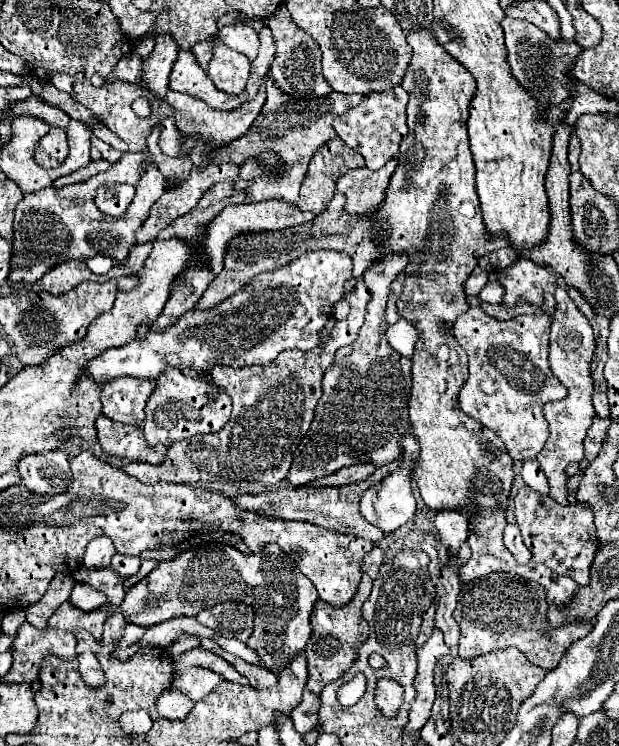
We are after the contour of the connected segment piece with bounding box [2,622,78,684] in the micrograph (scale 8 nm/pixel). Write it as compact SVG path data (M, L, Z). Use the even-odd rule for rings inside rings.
M24 622L14 640L14 664L2 682L34 682L44 658L56 656L72 660L76 654L76 636L64 630L38 630ZM49 651L49 652L48 652Z

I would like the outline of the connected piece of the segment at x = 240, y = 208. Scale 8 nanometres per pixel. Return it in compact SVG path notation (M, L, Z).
M264 200L264 202L256 202L256 204L238 204L238 206L226 206L210 224L208 224L208 236L200 242L202 248L206 250L204 258L210 262L210 266L214 268L214 274L220 274L222 270L222 262L224 262L224 252L226 252L226 244L240 232L244 230L280 230L280 228L288 228L288 226L296 226L296 224L304 224L310 222L314 218L314 214L310 212L300 212L298 208L282 202L282 200Z

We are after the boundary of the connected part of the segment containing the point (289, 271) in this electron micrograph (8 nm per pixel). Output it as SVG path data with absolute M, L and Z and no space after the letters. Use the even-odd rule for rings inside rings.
M334 250L306 252L284 268L252 278L234 296L212 310L190 310L166 332L150 330L146 340L132 340L126 346L102 352L88 362L84 376L104 386L120 376L158 376L164 364L176 368L182 364L196 370L210 370L220 362L236 368L252 364L268 366L282 350L312 350L318 344L322 326L332 316L334 304L344 296L344 282L350 278L352 260L346 254Z

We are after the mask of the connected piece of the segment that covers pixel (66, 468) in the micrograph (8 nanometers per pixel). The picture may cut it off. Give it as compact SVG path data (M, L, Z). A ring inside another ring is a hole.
M62 450L48 454L32 454L20 460L18 472L22 484L38 496L56 496L72 484L72 470L68 456Z

